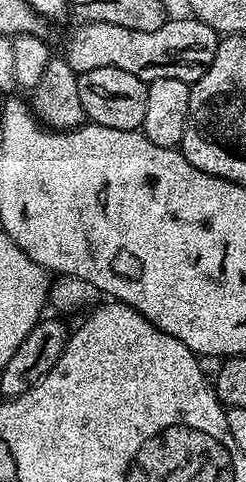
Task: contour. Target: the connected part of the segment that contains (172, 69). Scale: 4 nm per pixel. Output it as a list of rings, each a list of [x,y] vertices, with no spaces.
[[[171,18],[152,33],[124,29],[124,25],[82,21],[77,24],[79,27],[75,29],[74,35],[67,37],[64,57],[76,73],[111,67],[124,69],[124,73],[132,73],[132,77],[140,77],[147,84],[164,77],[172,77],[176,81],[192,85],[197,79],[204,77],[208,65],[212,65],[220,35],[198,19],[185,18]]]

